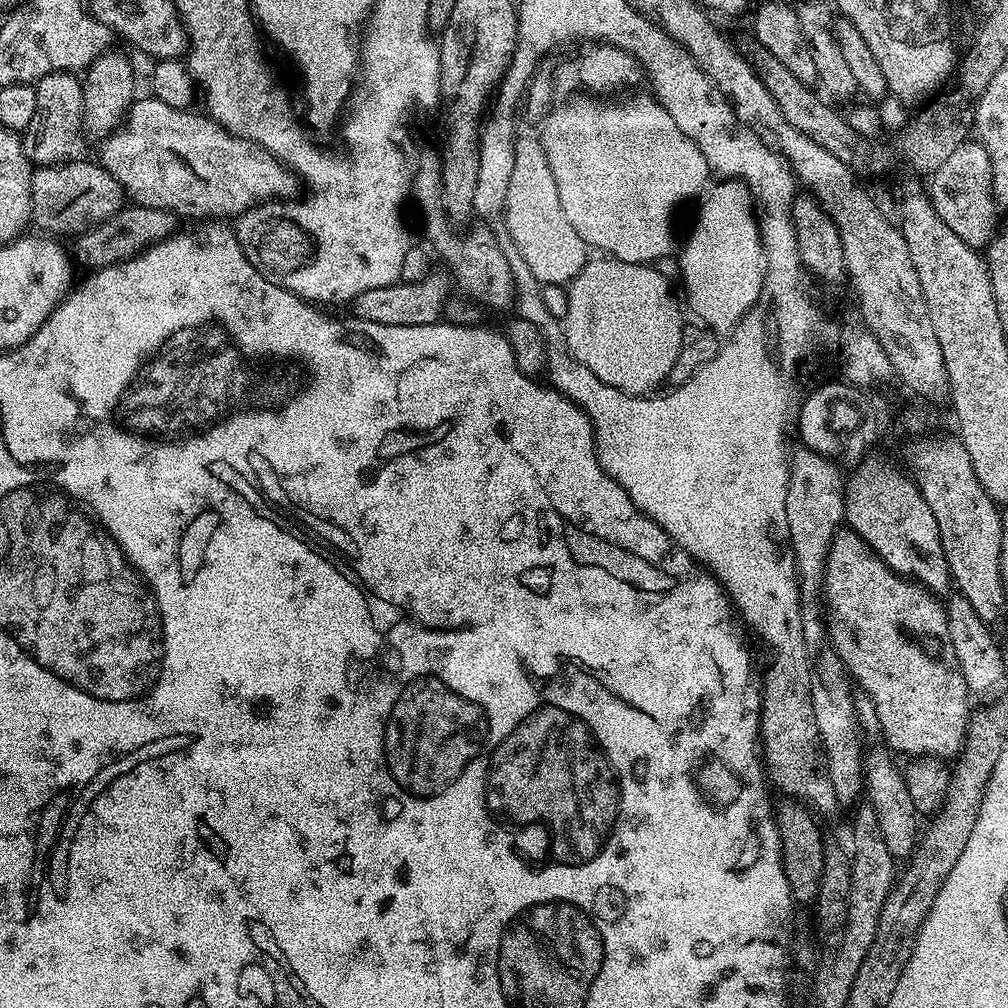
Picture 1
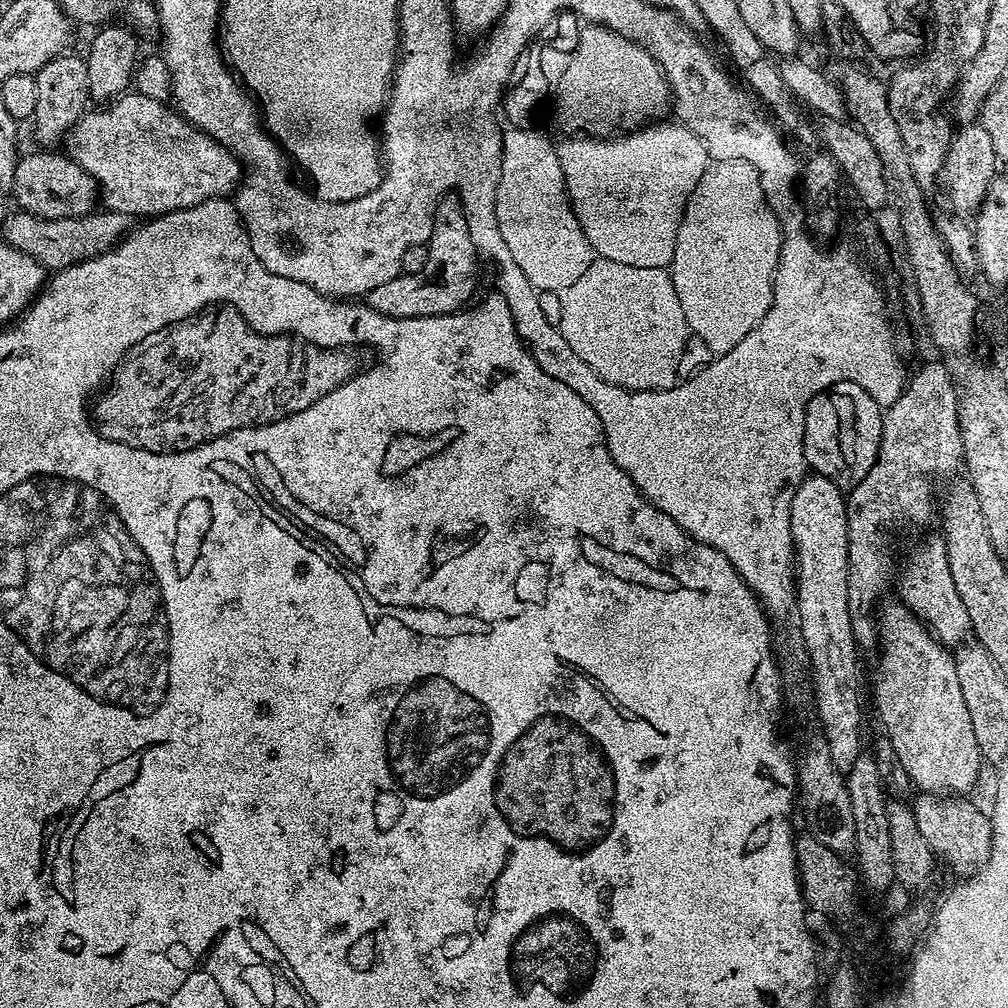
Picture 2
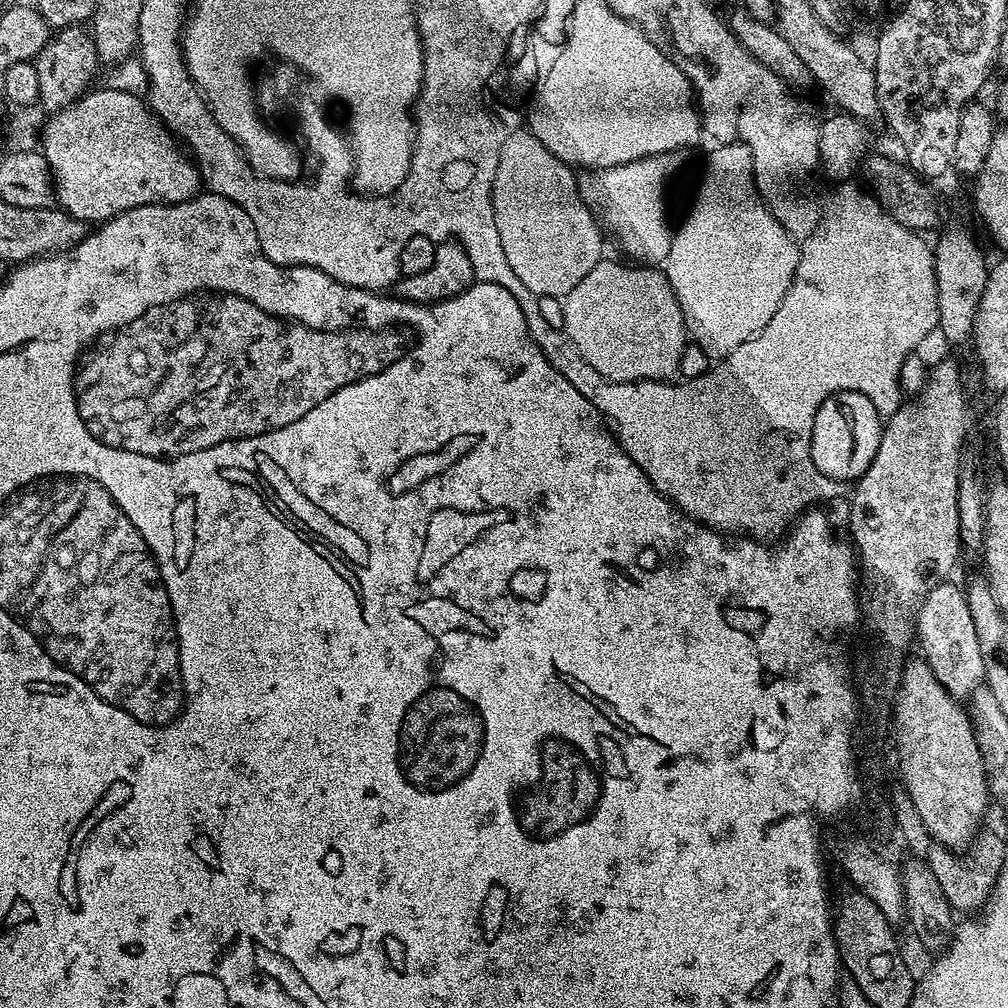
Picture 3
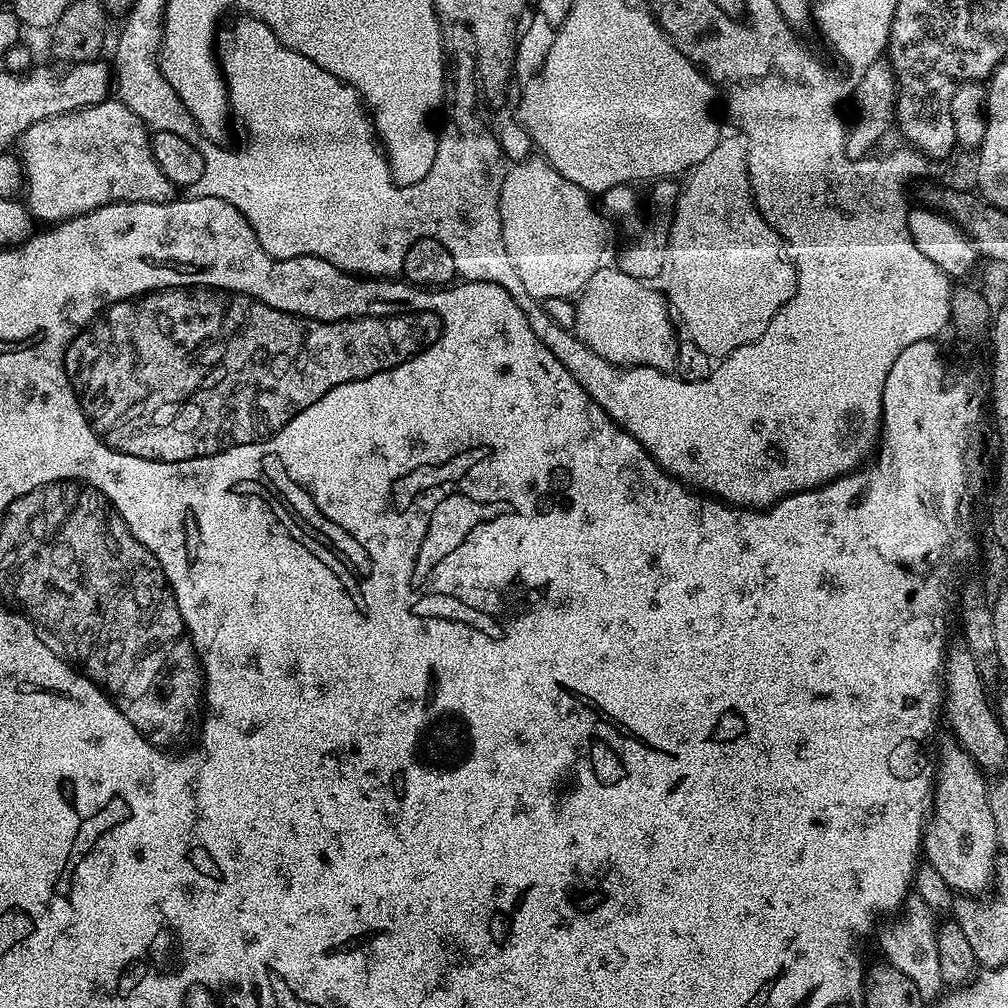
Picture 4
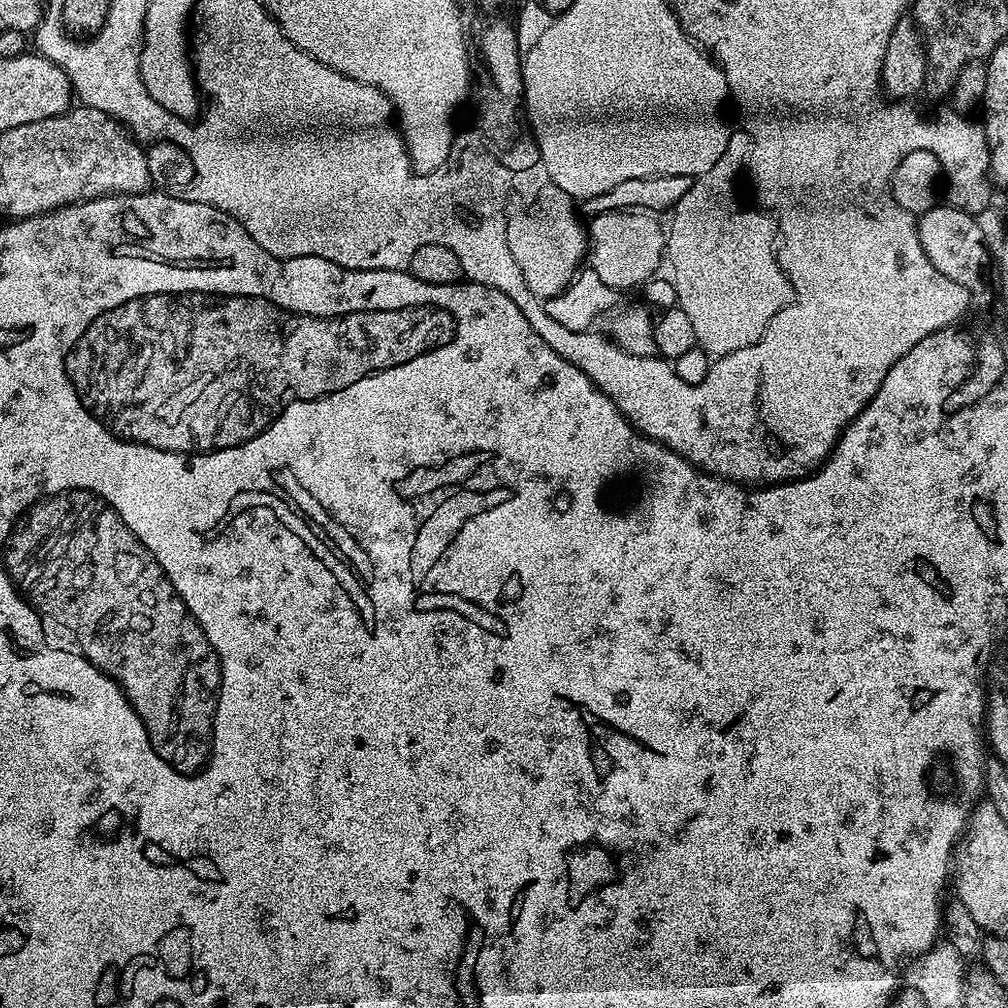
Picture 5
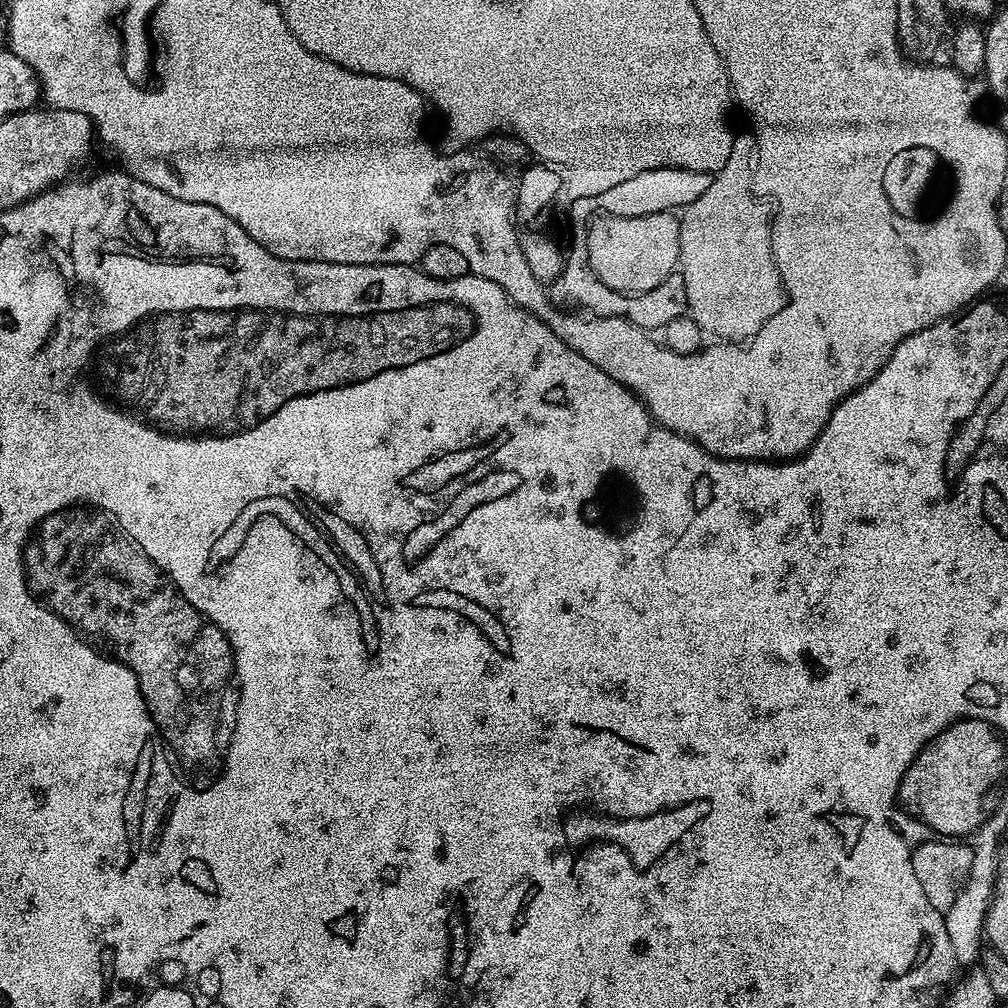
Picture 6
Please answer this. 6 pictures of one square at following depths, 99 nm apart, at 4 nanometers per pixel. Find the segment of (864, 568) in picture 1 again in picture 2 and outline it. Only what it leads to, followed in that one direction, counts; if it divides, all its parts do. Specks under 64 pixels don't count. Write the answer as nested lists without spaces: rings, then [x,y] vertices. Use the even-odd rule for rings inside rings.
[[[885,603],[878,612],[880,657],[876,660],[876,685],[872,692],[876,695],[876,712],[884,723],[883,731],[893,743],[898,764],[905,768],[909,781],[915,787],[917,784],[921,793],[968,792],[980,776],[982,757],[970,723],[970,710],[966,710],[966,698],[962,698],[962,686],[958,686],[953,653],[929,632],[907,605],[895,603]]]

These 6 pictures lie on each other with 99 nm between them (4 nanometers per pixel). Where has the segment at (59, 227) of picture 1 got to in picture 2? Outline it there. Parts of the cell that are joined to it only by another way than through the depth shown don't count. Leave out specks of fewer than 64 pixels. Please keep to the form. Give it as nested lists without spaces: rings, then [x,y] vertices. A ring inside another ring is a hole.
[[[36,150],[29,156],[21,155],[16,162],[14,178],[10,185],[12,196],[16,199],[15,207],[22,212],[29,212],[38,218],[70,218],[87,216],[98,204],[98,185],[86,170],[76,165],[67,154],[59,156],[56,150]]]

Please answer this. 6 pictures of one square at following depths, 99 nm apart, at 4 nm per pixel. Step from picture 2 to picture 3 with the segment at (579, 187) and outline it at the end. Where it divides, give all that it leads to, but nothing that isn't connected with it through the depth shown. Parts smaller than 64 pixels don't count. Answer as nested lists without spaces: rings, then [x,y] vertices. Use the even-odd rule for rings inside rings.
[[[667,155],[619,164],[618,167],[593,169],[582,182],[585,206],[593,213],[600,228],[616,236],[616,244],[632,262],[660,266],[668,259],[673,233],[664,221],[664,192],[670,184],[671,167]]]

